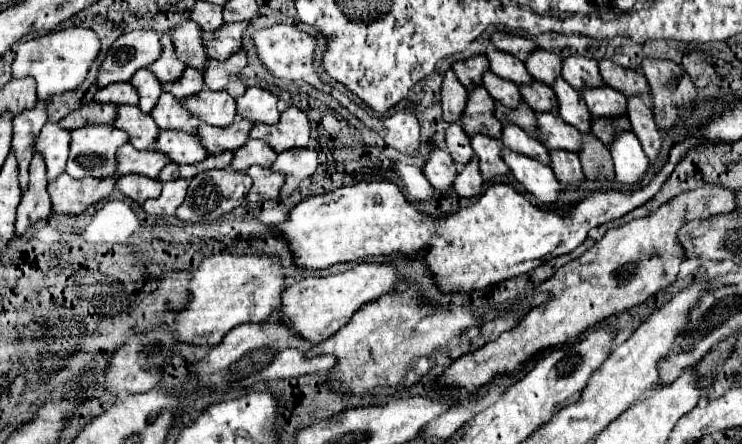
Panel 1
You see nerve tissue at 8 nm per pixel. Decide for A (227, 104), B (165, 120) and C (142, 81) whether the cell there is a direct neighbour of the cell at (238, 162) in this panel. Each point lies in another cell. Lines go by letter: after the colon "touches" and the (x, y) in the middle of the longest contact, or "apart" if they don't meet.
A: apart
B: apart
C: apart

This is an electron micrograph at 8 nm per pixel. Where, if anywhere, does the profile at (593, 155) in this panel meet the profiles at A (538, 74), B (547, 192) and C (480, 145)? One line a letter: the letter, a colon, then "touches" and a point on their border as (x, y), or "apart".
A: apart
B: apart
C: apart

